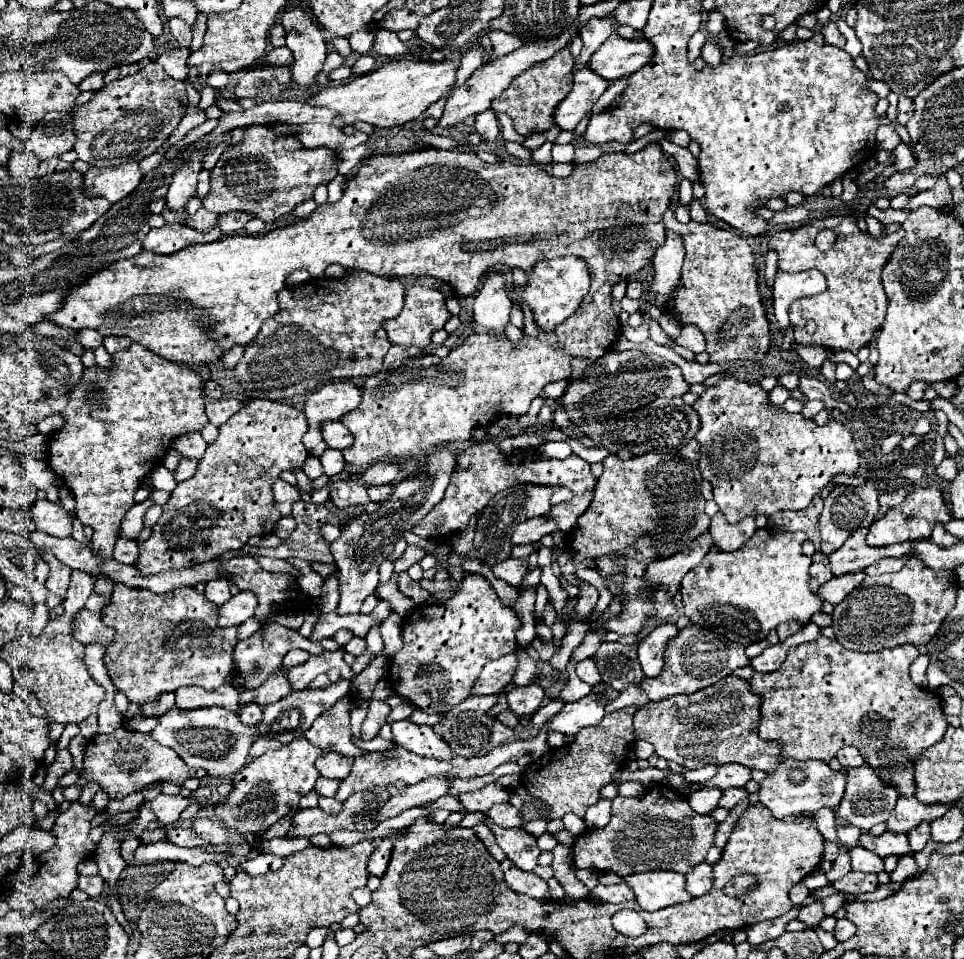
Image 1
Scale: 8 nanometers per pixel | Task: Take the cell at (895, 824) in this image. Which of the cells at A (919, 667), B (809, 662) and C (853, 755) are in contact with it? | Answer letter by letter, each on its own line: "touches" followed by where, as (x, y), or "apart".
A: apart
B: touches (906, 797)
C: apart

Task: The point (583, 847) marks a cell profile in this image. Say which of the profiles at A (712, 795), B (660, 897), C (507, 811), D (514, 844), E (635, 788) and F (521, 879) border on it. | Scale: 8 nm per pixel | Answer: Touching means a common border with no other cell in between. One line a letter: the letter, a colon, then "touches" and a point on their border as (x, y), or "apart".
A: touches (696, 810)
B: touches (656, 870)
C: apart
D: apart
E: touches (634, 795)
F: apart

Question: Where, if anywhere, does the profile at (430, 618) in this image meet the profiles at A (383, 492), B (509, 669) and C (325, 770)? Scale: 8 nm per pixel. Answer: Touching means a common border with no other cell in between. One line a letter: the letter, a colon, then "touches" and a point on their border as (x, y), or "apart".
A: apart
B: touches (488, 662)
C: apart

